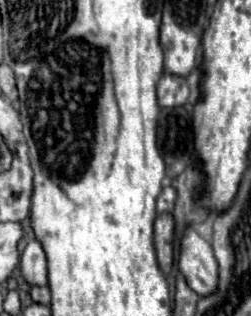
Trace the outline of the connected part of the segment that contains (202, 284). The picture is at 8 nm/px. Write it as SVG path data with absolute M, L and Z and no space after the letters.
M187 228L183 234L179 270L189 288L201 298L211 296L219 284L219 264L215 260L213 248L193 228Z

